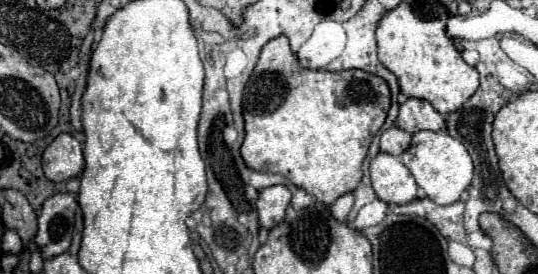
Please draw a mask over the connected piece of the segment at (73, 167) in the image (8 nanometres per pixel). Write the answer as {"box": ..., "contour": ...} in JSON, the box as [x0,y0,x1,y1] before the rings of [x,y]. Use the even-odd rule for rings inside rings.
{"box":[43,133,85,183],"contour":[[[61,133],[43,153],[43,173],[49,181],[61,183],[81,173],[85,159],[81,143],[69,133]]]}

